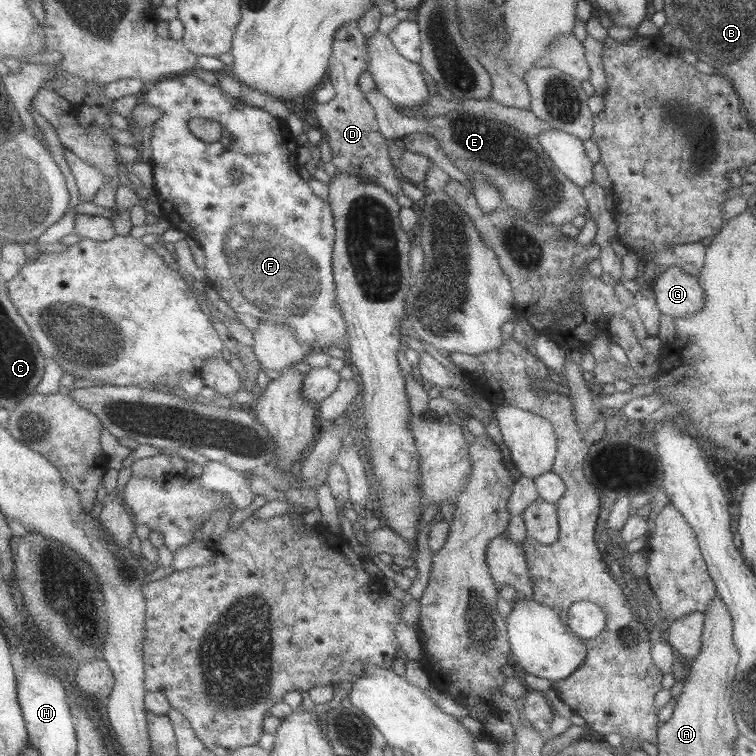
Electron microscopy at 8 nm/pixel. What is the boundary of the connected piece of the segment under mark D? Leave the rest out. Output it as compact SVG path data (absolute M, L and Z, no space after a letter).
M357 21L344 24L335 33L329 72L336 94L329 104L317 107L316 115L320 120L321 132L328 136L328 144L334 153L331 161L337 170L380 183L387 192L398 196L403 191L401 174L391 165L387 155L387 139L379 130L375 108L369 104L367 95L359 90L359 76L361 72L369 70L367 41L368 38Z

